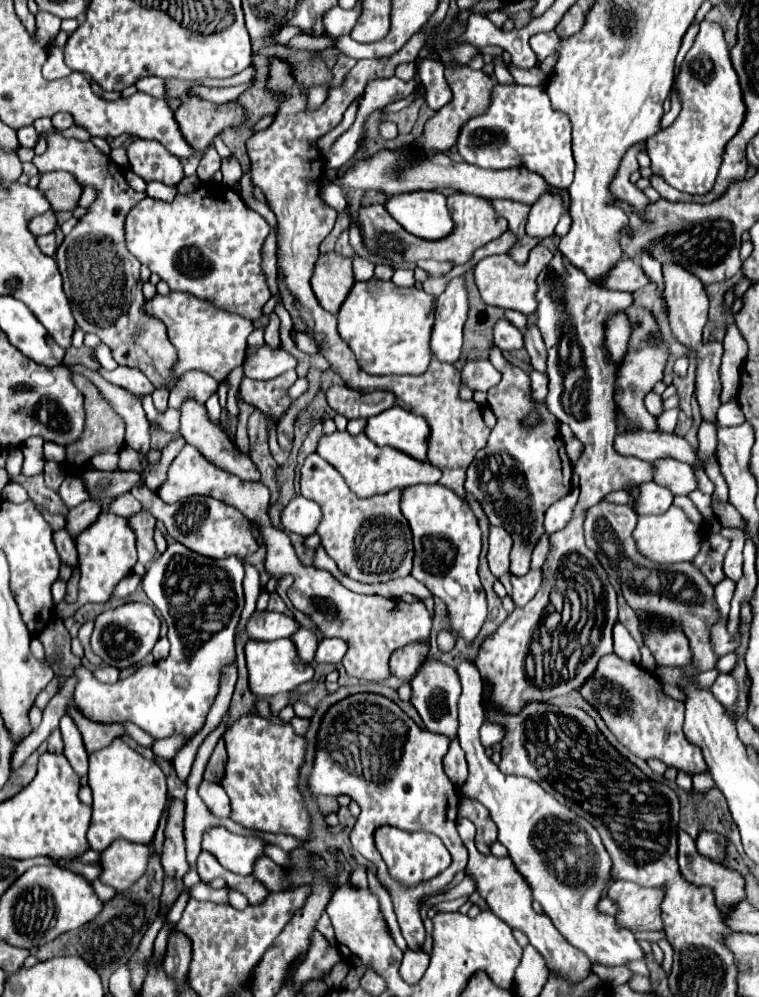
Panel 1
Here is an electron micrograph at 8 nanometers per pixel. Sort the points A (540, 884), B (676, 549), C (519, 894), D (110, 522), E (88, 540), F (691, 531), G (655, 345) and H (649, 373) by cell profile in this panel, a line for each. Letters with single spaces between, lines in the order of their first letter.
A
B F
C
D E
G H

